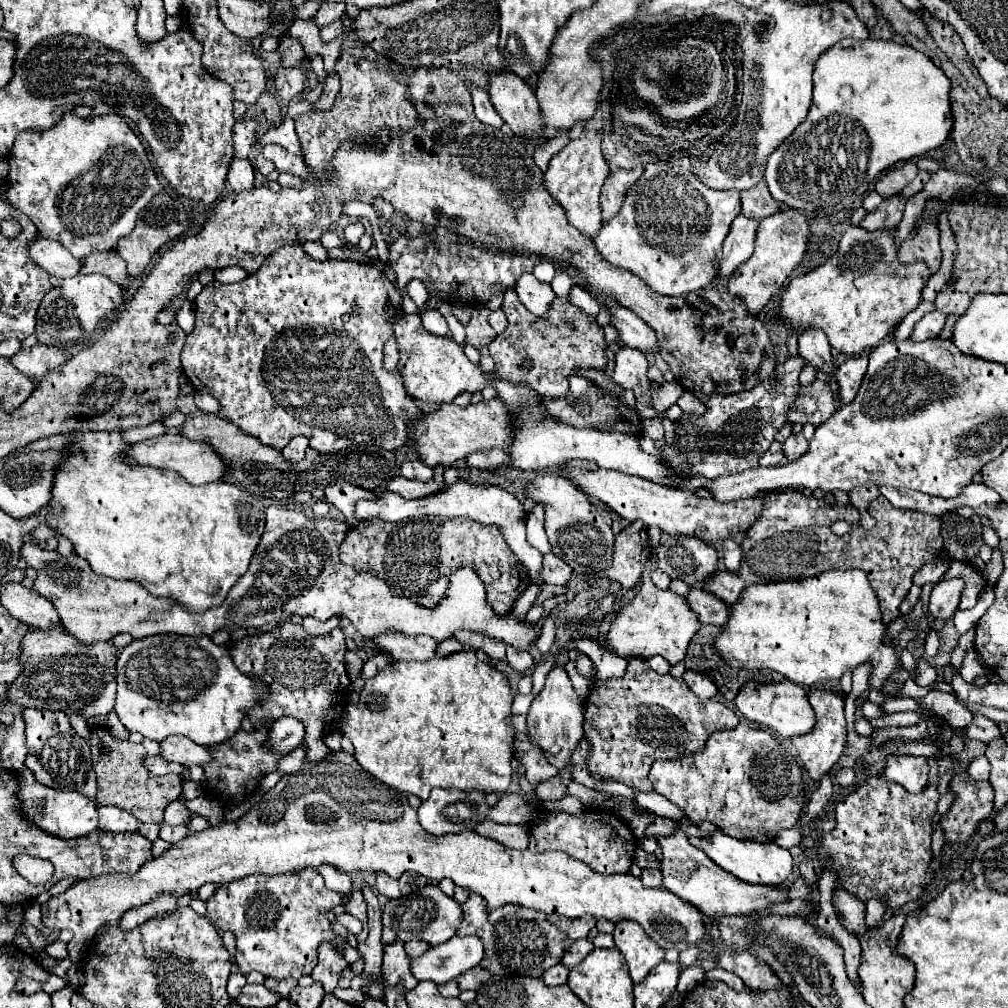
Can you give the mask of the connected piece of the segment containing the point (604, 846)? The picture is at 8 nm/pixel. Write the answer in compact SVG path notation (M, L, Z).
M586 811L578 817L568 815L568 813L540 813L536 821L530 825L530 851L562 851L568 853L570 857L586 863L598 873L628 873L634 851L636 851L636 841L630 829L616 819L616 815L604 813L604 811Z

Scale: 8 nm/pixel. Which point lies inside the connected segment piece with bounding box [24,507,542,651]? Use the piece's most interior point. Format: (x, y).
(295, 571)

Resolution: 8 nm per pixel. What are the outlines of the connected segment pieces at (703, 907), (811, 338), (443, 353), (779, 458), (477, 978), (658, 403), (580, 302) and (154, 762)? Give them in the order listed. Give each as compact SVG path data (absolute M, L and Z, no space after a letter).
M682 829L658 843L662 847L662 861L660 861L660 871L664 873L662 887L678 895L682 901L694 905L702 915L710 919L720 919L720 917L738 915L738 913L748 915L756 909L764 909L788 899L788 889L784 887L778 889L778 887L766 887L766 885L752 885L736 879L724 869L718 869L718 865L714 865L714 861L710 861L706 853L702 853L700 849L688 843L688 837L684 835Z
M808 329L800 335L798 345L800 345L800 357L804 357L810 365L814 365L816 371L828 375L828 385L830 385L830 391L834 393L834 405L838 411L842 403L840 403L838 383L834 379L834 359L832 359L832 351L826 335L822 335L820 329Z
M400 313L394 321L396 341L400 349L400 363L406 391L424 403L452 403L460 393L478 393L486 385L490 385L490 377L498 377L496 373L482 371L480 363L470 363L468 357L462 351L462 345L458 345L452 337L438 337L430 335L424 327L418 315L406 315Z
M774 441L770 445L770 449L760 457L760 465L766 465L766 467L772 467L772 465L780 465L784 463L784 453L782 453L782 443Z
M470 893L468 901L462 905L462 925L458 927L458 937L464 935L478 935L480 941L486 947L484 959L470 971L466 971L462 977L456 979L458 989L478 989L482 983L486 983L492 975L524 975L524 977L540 977L546 969L560 963L564 951L576 941L588 935L588 931L594 927L594 917L578 917L568 919L568 927L564 923L562 931L558 925L546 921L546 913L526 909L520 905L504 905L498 909L486 909L486 901L478 897L476 893Z
M652 383L652 403L656 407L656 411L662 413L662 409L668 409L670 405L674 405L678 401L678 397L684 393L684 387L674 383L662 383L662 385L654 385Z
M572 287L568 301L570 301L574 307L582 309L584 313L588 313L588 315L592 315L592 317L596 317L596 315L598 315L598 311L600 311L598 301L594 301L594 299L592 299L592 295L588 295L586 291L582 291L580 287Z
M146 755L144 757L144 765L146 765L146 769L150 771L150 773L154 773L154 775L166 775L166 773L182 773L182 765L178 765L178 763L170 763L170 761L164 761L162 757L158 757L158 755Z

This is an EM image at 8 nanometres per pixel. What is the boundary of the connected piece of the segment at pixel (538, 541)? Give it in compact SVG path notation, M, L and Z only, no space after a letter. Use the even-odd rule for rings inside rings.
M536 505L532 509L532 513L528 515L528 541L530 545L534 545L534 549L538 549L540 553L548 553L550 551L550 545L548 545L548 539L546 539L546 533L544 533L544 513L542 513L542 507Z

